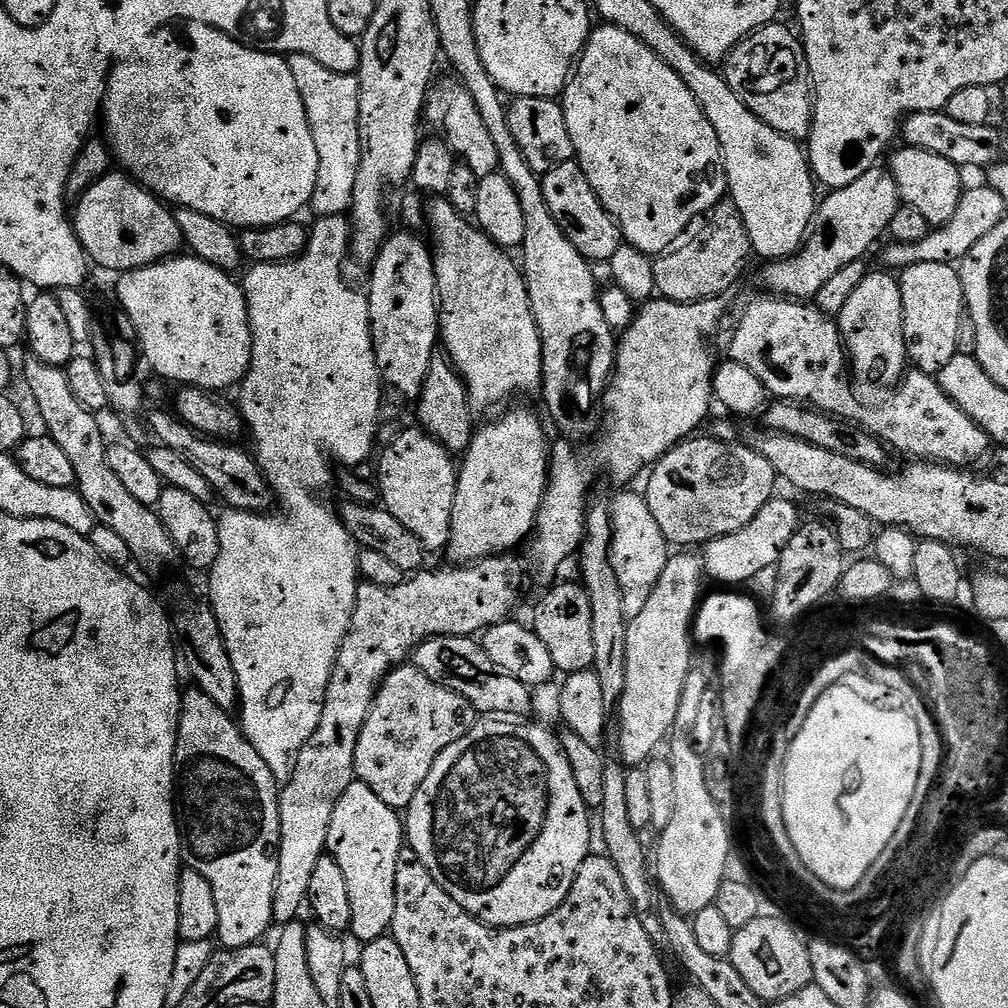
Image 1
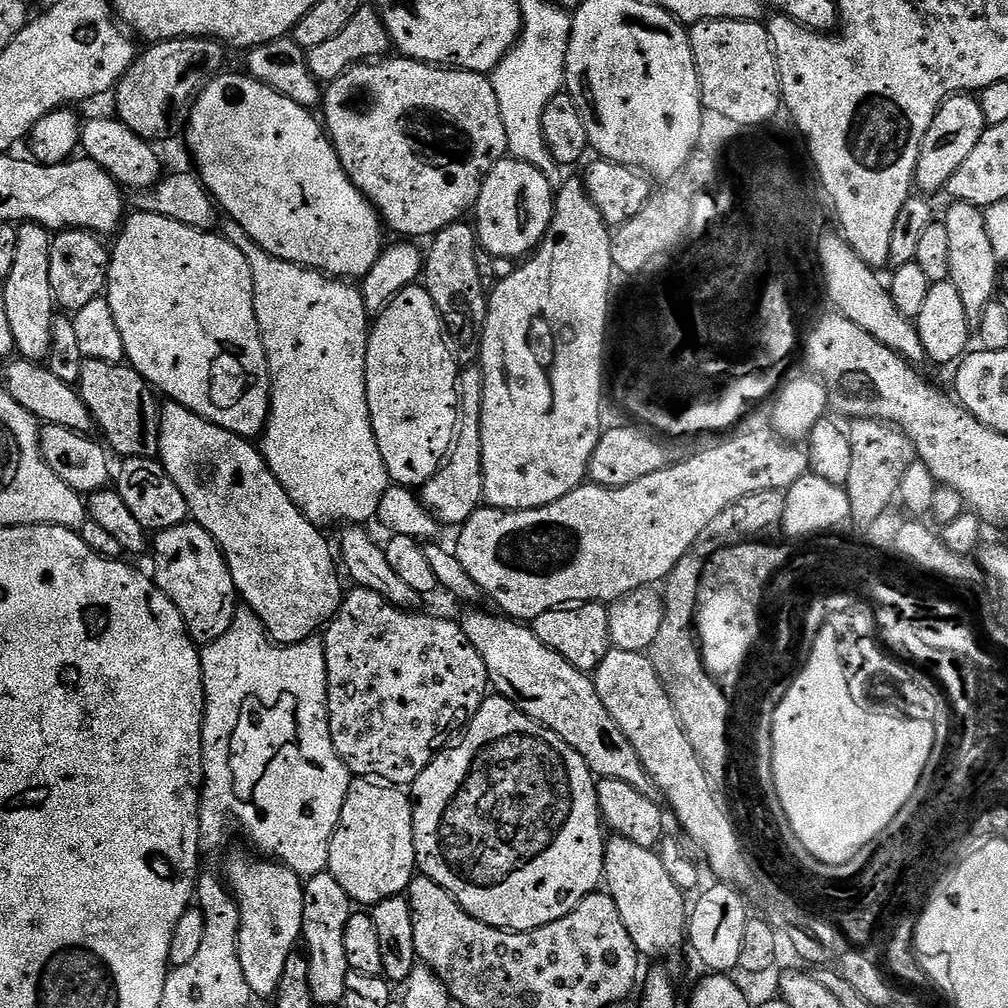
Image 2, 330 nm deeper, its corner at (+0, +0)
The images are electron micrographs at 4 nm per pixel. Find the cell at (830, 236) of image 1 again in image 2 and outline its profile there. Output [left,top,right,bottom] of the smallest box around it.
[915,94,985,192]

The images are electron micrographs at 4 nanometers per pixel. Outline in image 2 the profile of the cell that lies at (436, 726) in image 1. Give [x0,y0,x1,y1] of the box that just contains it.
[322,587,490,786]

